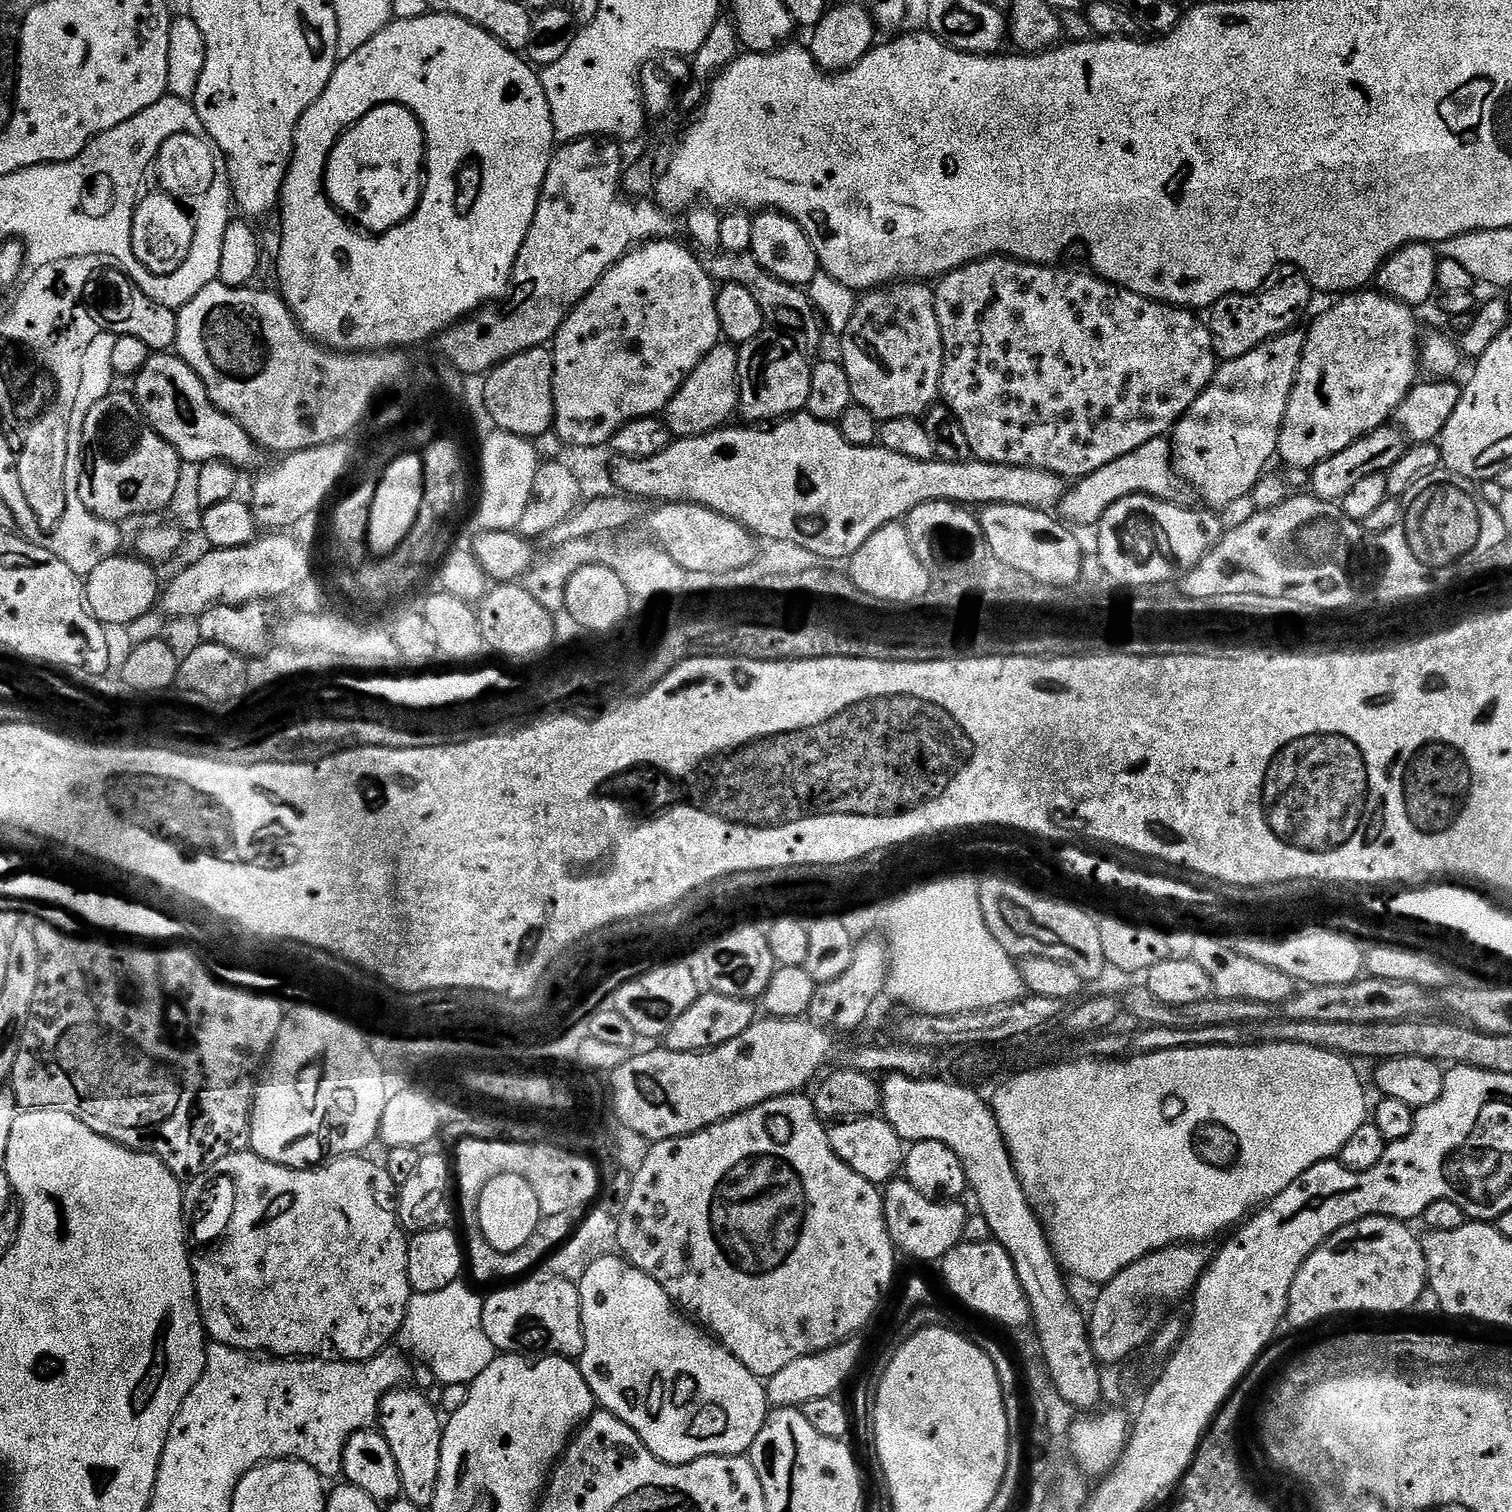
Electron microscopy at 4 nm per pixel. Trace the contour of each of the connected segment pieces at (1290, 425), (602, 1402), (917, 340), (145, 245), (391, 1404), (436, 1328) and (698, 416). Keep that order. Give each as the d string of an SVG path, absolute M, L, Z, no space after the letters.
M1360 290L1355 294L1345 295L1343 298L1337 300L1340 301L1333 308L1326 309L1309 328L1306 328L1302 362L1296 375L1294 390L1290 394L1290 402L1286 410L1286 418L1282 422L1282 430L1280 431L1278 456L1279 459L1282 458L1285 460L1285 465L1288 468L1307 468L1309 470L1317 468L1319 464L1326 462L1326 458L1334 458L1334 454L1346 450L1346 446L1350 446L1355 440L1369 436L1376 428L1385 427L1395 417L1396 409L1407 398L1407 394L1411 391L1413 385L1417 383L1418 377L1416 377L1416 371L1419 373L1422 368L1420 362L1422 335L1420 336L1420 328L1416 325L1416 316L1412 313L1415 311L1409 305L1391 300L1389 296L1381 296L1379 291L1376 290Z
M613 1254L598 1258L598 1262L594 1262L594 1266L590 1266L590 1270L586 1270L586 1274L582 1274L578 1287L580 1309L582 1310L582 1330L584 1331L584 1349L578 1358L578 1367L582 1378L586 1378L586 1386L590 1386L592 1397L596 1399L597 1405L603 1411L614 1414L622 1422L626 1422L626 1426L630 1426L630 1430L634 1430L634 1434L638 1434L638 1438L642 1438L644 1445L659 1460L665 1460L668 1464L689 1464L703 1456L742 1456L747 1453L748 1449L752 1447L754 1438L758 1438L758 1430L762 1430L770 1411L768 1393L761 1377L746 1370L746 1366L742 1366L742 1362L738 1362L738 1358L731 1356L724 1349L723 1344L713 1339L703 1327L693 1323L687 1315L681 1314L666 1294L666 1290L662 1290L662 1286L658 1286L658 1282L654 1282L654 1278L650 1278L642 1270L632 1267L623 1255Z
M893 282L865 291L839 342L839 359L850 378L853 401L870 410L877 421L923 417L941 399L942 326L938 326L936 293L927 283Z
M156 192L137 203L132 213L131 250L138 263L155 280L171 278L185 261L199 225L195 210L184 212L171 195Z
M404 1391L388 1392L381 1400L378 1430L386 1442L390 1442L390 1450L394 1450L394 1462L398 1462L398 1474L402 1478L403 1499L414 1502L414 1506L421 1510L428 1510L434 1502L440 1481L444 1424L438 1408L427 1401L425 1393Z
M459 1280L440 1291L413 1293L408 1301L403 1325L400 1327L398 1342L403 1346L401 1349L407 1355L412 1354L417 1359L417 1363L427 1366L441 1385L471 1385L478 1374L482 1374L498 1354L482 1326L483 1297L479 1297L464 1283L465 1281Z
M721 342L706 354L704 361L686 378L670 403L664 408L662 419L673 437L705 436L723 428L740 406L740 353L731 343Z

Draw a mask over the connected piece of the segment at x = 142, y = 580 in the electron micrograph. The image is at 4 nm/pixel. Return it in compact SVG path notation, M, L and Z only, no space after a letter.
M117 554L100 563L86 577L86 603L88 611L105 626L132 624L140 620L157 605L162 591L161 581L156 581L157 569L135 555Z

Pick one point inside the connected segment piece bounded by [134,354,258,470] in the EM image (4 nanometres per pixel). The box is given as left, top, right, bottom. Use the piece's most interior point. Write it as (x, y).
(169, 394)

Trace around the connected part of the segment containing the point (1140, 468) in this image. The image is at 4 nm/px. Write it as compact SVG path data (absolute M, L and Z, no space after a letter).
M1159 436L1146 446L1138 446L1126 458L1118 458L1118 462L1110 462L1110 466L1102 466L1102 470L1094 470L1092 476L1085 476L1075 481L1076 488L1069 487L1064 499L1058 505L1058 512L1069 525L1099 525L1100 519L1118 502L1127 496L1153 496L1155 500L1165 500L1167 504L1184 504L1193 499L1194 493L1172 467L1172 445L1165 437Z

